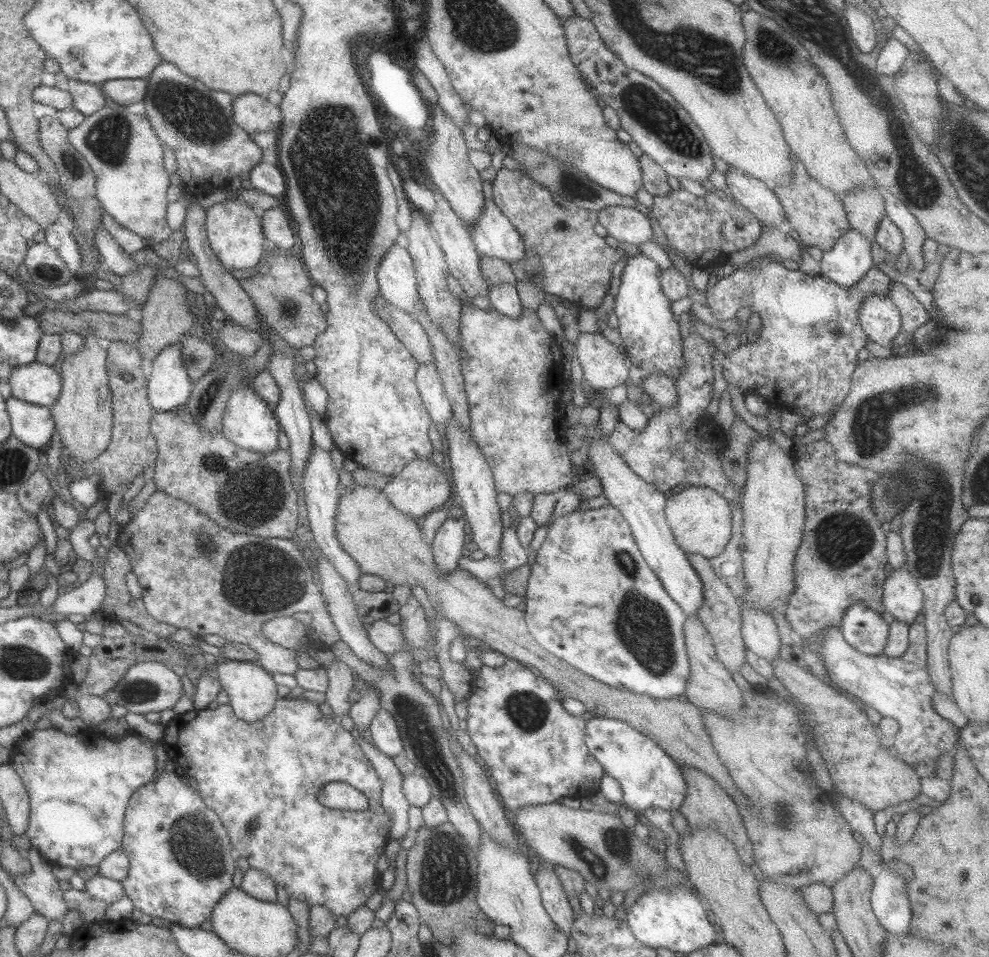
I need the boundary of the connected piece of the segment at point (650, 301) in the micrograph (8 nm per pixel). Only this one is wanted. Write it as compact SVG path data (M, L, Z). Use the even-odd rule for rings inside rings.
M642 252L636 254L627 260L615 296L616 306L612 312L618 317L621 337L631 354L628 382L639 387L654 372L676 380L685 367L680 326L678 319L672 315L671 300L662 292L662 273L654 260Z

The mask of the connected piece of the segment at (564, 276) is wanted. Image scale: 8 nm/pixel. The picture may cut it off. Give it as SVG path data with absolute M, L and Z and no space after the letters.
M500 168L491 183L493 184L494 202L510 219L523 238L526 250L521 264L527 272L528 280L532 282L533 271L537 266L541 266L542 278L538 284L545 293L555 294L562 299L566 298L580 309L596 310L602 304L602 299L608 294L610 278L613 277L612 265L620 261L616 248L610 247L604 241L604 237L594 231L594 225L598 222L598 212L580 208L573 202L552 194L551 190L526 177L518 169Z

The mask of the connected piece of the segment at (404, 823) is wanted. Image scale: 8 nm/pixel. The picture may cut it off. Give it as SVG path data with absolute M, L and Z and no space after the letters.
M364 736L357 740L383 784L380 798L381 805L390 817L389 838L394 840L403 838L411 832L408 814L411 804L404 797L403 774L392 757L378 750L372 742L366 741Z

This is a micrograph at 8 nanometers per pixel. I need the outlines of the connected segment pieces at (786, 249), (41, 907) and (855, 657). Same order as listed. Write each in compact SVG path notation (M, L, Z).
M762 224L761 235L754 246L746 250L746 258L750 260L750 258L758 258L767 254L778 254L783 259L800 263L802 258L800 245L800 242L788 234L787 228Z
M42 866L40 872L10 875L14 884L33 904L36 913L53 921L54 919L62 920L68 912L69 908L63 899L59 880L50 872L48 866Z
M914 622L911 625L910 646L900 658L858 652L844 640L838 627L825 628L821 635L821 641L808 642L806 648L824 660L827 672L824 678L861 704L871 706L883 717L898 721L899 732L892 747L904 755L905 763L910 764L921 777L934 776L937 758L944 753L952 756L955 753L960 727L934 710L933 696L936 690L927 667L928 638L924 623Z

